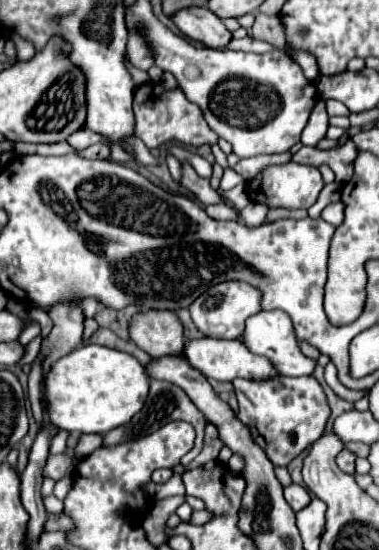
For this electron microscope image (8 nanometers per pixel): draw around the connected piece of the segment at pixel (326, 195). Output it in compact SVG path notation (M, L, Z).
M329 183L329 185L325 185L325 187L323 187L323 191L319 193L317 203L315 203L313 207L309 207L309 217L319 219L319 217L321 217L321 211L323 211L329 203L339 201L339 191L341 191L339 183Z

